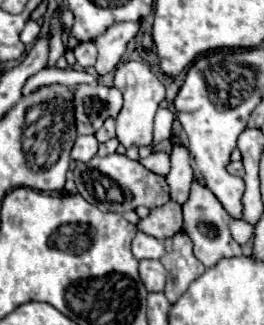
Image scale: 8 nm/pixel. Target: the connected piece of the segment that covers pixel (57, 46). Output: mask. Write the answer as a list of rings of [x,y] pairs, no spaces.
[[[52,21],[52,49],[50,49],[50,59],[48,59],[48,67],[54,67],[58,57],[64,53],[64,43],[62,43],[62,33],[58,29],[58,25]]]

